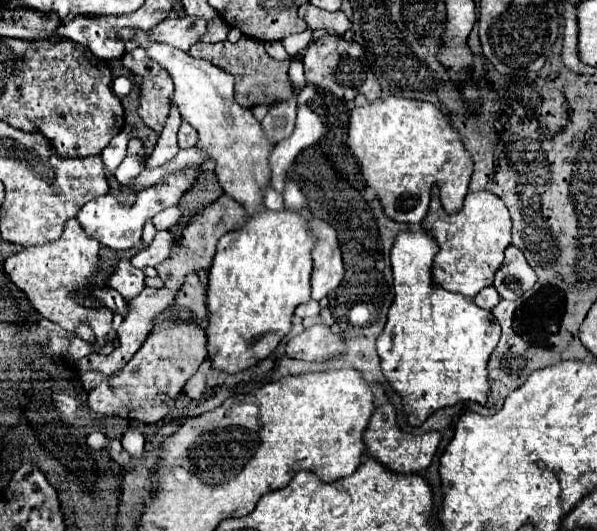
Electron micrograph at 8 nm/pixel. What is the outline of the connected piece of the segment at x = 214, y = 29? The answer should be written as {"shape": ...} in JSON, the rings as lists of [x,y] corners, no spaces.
{"shape":[[[217,16],[217,18],[213,18],[213,20],[209,22],[203,40],[205,40],[205,42],[221,42],[221,40],[227,38],[227,32],[229,32],[227,22],[223,22],[223,20]]]}

